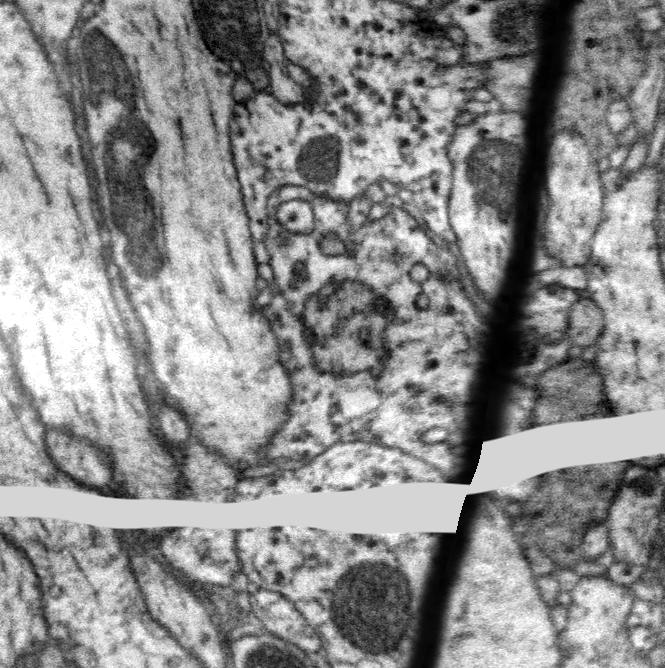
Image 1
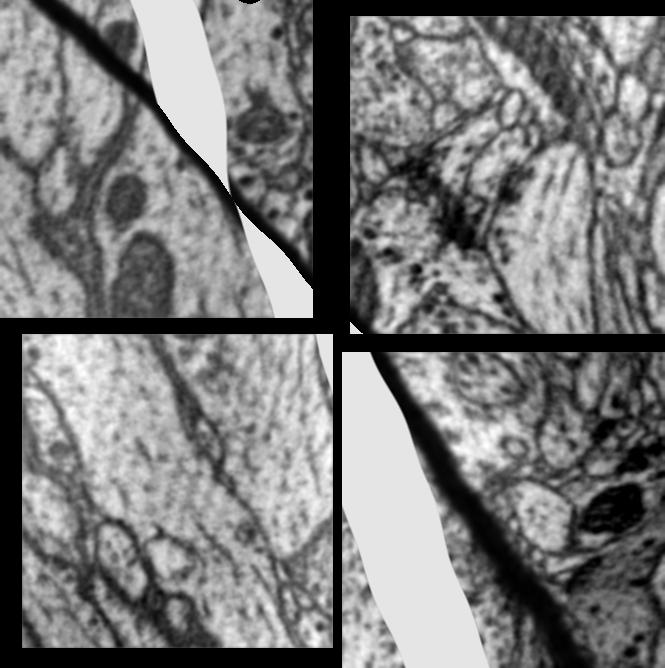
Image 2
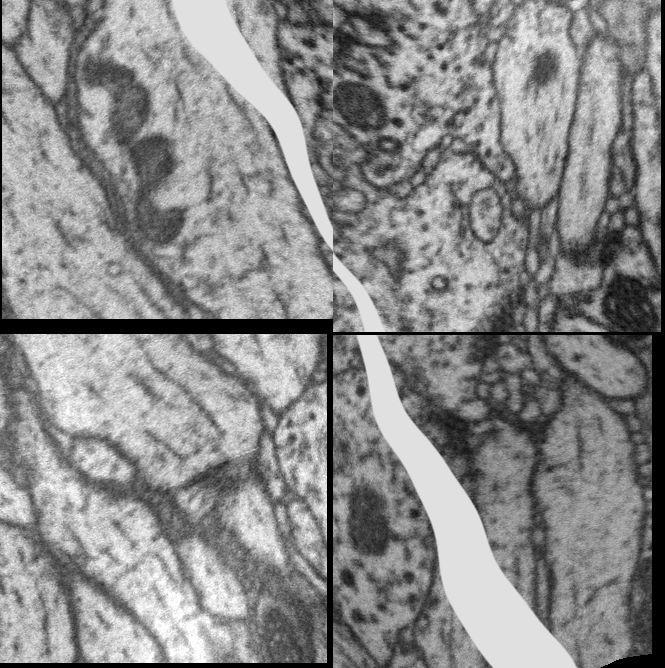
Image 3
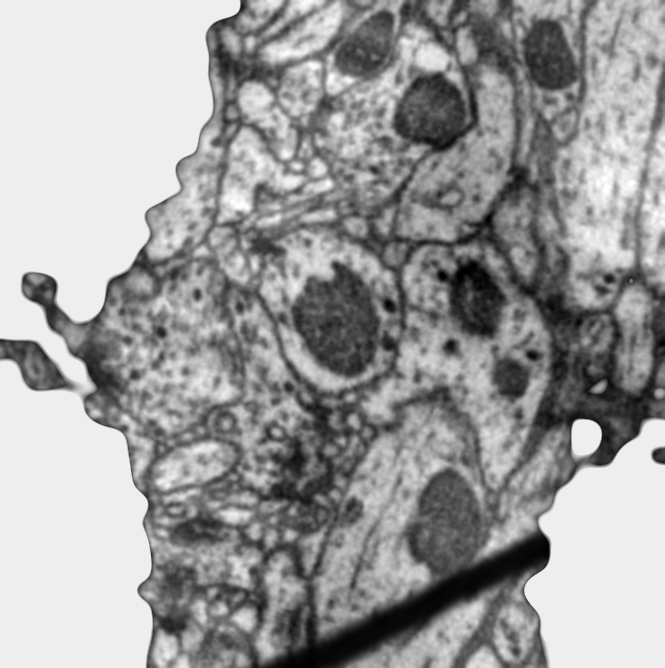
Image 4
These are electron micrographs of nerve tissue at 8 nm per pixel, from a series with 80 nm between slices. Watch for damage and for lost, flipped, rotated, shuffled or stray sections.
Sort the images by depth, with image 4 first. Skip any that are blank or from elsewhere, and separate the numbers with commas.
4, 2, 3, 1

